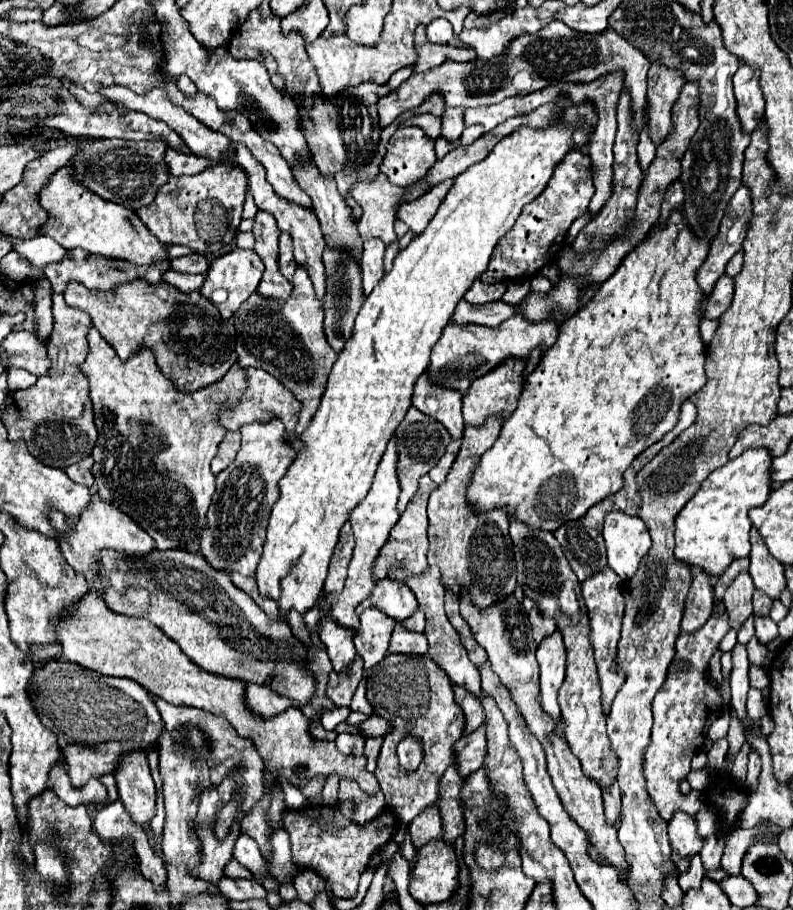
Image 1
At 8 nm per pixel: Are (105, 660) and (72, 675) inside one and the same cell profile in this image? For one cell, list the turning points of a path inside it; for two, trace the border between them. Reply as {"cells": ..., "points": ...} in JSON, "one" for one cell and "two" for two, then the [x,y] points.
{"cells":"two","points":[[62,656],[70,662],[85,666],[104,676],[129,678],[131,681],[137,682],[142,688],[145,688],[153,697]]}

